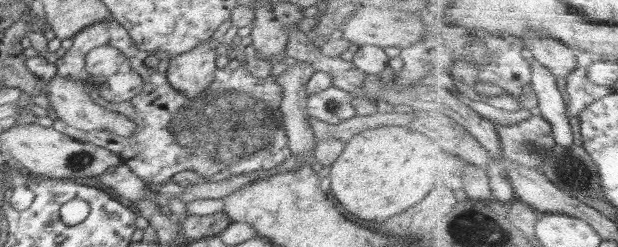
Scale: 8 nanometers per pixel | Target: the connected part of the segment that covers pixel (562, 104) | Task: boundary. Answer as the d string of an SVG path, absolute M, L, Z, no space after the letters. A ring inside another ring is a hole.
M534 63L532 68L534 76L531 87L541 102L538 114L552 125L557 145L564 148L575 147L575 132L569 120L567 100L559 88L557 75L543 64Z

